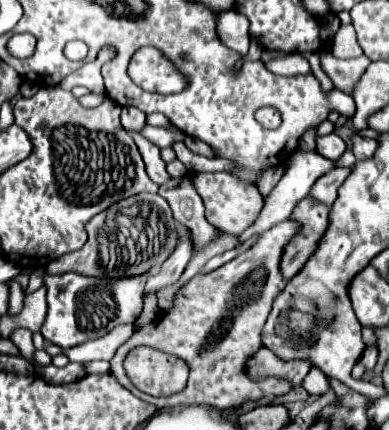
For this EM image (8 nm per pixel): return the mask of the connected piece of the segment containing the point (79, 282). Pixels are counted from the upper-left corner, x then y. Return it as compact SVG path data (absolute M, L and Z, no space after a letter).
M63 273L63 275L43 275L43 283L47 287L47 317L41 327L41 335L63 349L81 345L85 341L103 337L113 327L121 323L131 323L141 315L143 309L143 289L149 273L143 277L121 277L121 279L97 279L85 277L79 273Z

